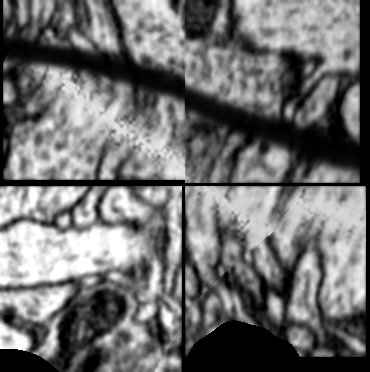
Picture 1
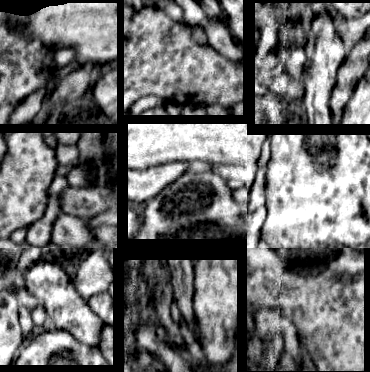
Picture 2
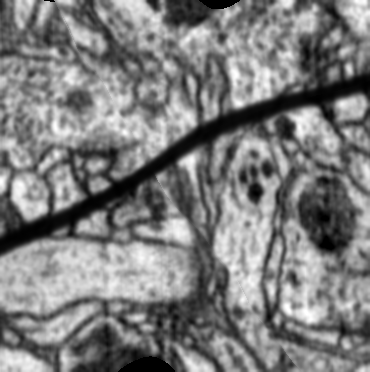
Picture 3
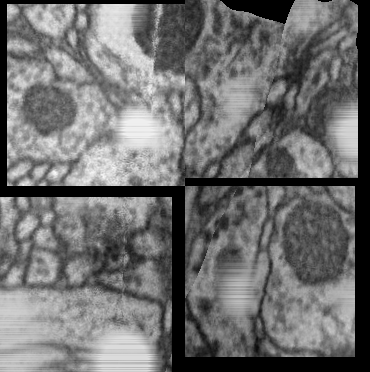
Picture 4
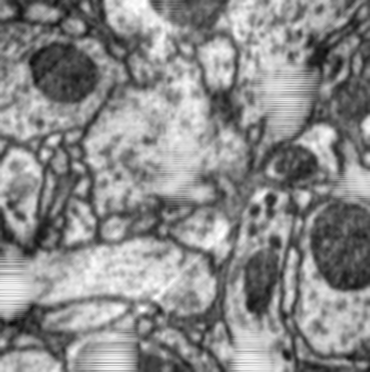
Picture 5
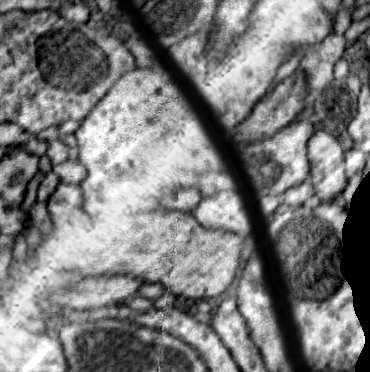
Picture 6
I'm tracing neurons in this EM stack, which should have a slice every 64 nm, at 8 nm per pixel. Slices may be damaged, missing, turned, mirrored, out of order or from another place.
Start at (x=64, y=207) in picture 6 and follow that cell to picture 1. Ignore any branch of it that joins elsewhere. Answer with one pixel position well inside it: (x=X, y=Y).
(x=119, y=205)

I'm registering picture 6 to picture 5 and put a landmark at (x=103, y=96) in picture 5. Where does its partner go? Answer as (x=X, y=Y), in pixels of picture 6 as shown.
(x=107, y=87)

